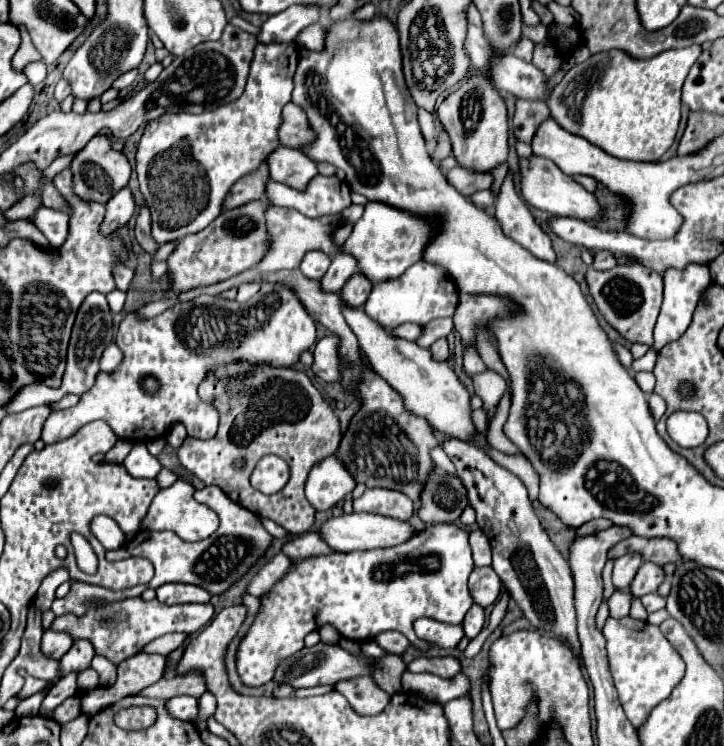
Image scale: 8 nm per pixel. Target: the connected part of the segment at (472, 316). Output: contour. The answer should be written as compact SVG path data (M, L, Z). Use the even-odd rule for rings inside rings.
M460 294L460 304L454 314L454 328L462 336L462 344L476 344L476 324L488 326L494 316L502 316L510 304L506 300L498 300L498 296L466 296Z

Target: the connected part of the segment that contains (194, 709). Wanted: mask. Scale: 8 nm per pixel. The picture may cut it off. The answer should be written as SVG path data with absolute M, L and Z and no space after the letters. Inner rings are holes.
M176 696L174 700L168 700L166 710L176 720L194 722L198 718L198 700L194 700L192 696Z

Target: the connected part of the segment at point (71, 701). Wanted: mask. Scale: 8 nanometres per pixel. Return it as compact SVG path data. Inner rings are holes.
M76 694L76 696L68 698L64 704L60 704L58 710L54 710L54 720L58 724L66 724L66 722L78 718L80 714L82 714L82 704L80 704L80 698Z

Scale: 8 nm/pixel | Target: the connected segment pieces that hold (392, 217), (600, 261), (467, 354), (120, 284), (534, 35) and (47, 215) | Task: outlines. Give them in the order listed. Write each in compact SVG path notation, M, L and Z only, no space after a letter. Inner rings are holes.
M368 202L364 216L356 222L352 234L340 248L340 252L350 254L358 262L358 272L364 274L372 284L398 278L406 272L414 262L422 258L422 248L426 246L426 240L434 234L434 222L420 220L416 216L410 216L408 212L390 208L382 202Z
M600 252L594 256L594 264L592 264L596 270L610 270L616 266L616 260L614 256L610 256L610 252Z
M468 346L468 350L464 350L464 368L474 376L478 372L482 372L486 368L486 364L482 362L482 358L478 356L478 352L474 348Z
M114 264L112 266L112 276L114 276L114 282L116 282L116 288L126 292L130 282L132 282L132 270L126 268L124 264Z
M543 24L537 26L522 25L522 34L524 37L529 38L535 44L545 42L547 40L547 27Z
M38 208L34 214L34 224L36 228L50 240L50 244L60 246L68 238L68 222L70 216L64 212L54 212L50 208Z

